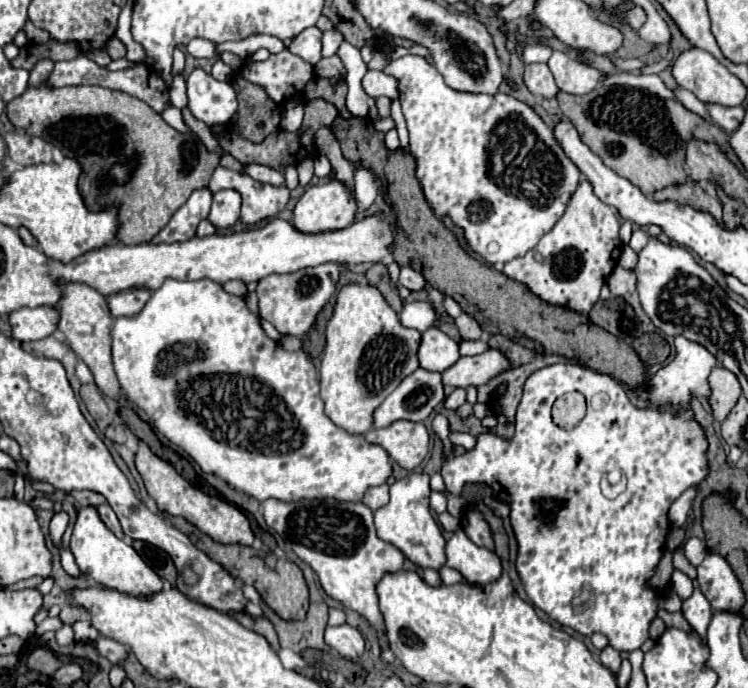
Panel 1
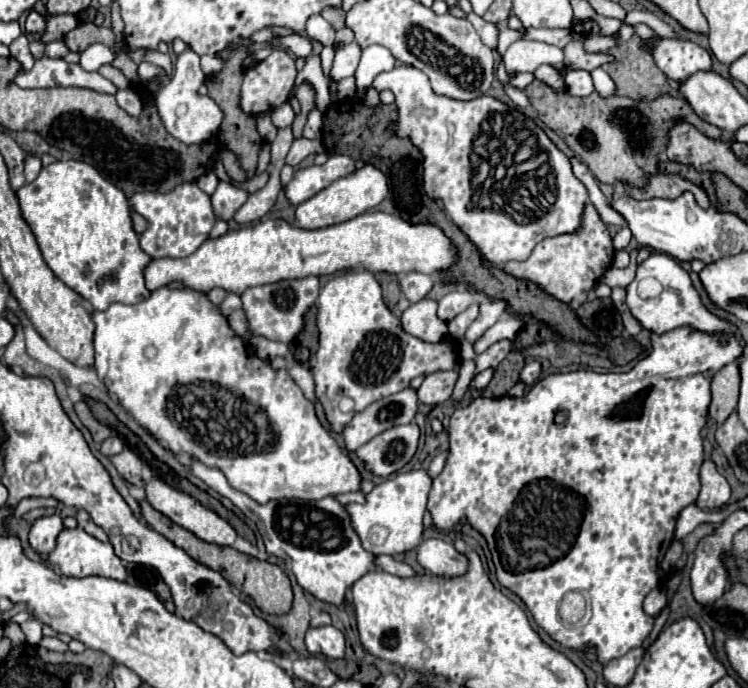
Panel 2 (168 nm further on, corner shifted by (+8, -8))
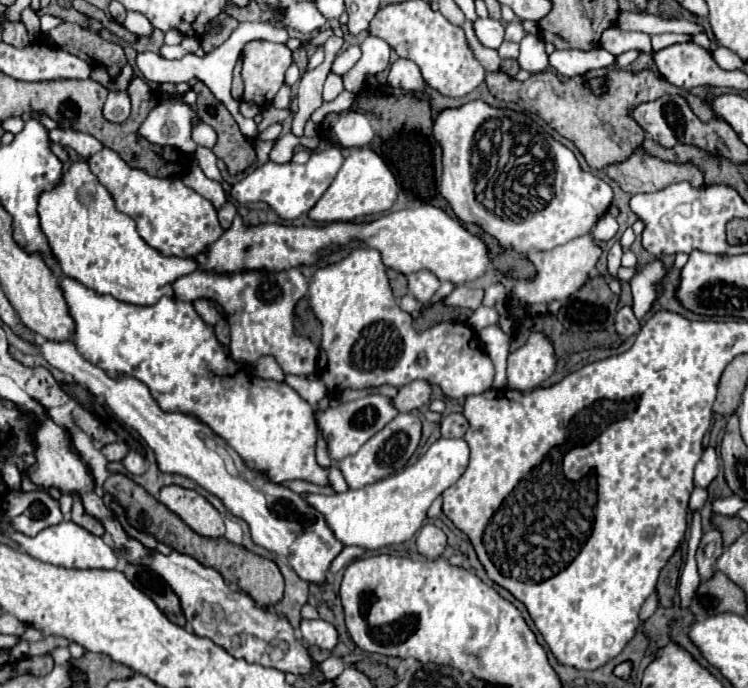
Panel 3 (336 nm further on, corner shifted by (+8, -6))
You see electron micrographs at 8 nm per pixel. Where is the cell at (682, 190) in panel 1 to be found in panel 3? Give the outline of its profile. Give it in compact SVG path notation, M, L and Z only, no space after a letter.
M637 148L627 160L609 164L605 168L607 176L619 182L619 186L629 194L639 192L655 192L669 184L687 180L695 188L703 186L703 174L701 170L691 164L679 164L679 162L665 162L651 154L647 154L643 148Z

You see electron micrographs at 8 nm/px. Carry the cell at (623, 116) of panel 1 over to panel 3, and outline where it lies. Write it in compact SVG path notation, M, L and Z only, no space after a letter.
M607 68L607 70L593 70L589 76L601 76L601 72L615 72L615 84L609 86L609 92L605 96L593 96L589 88L581 84L581 76L573 76L567 82L561 82L557 72L543 70L539 74L531 74L527 82L517 82L515 78L507 76L505 72L487 72L487 88L497 100L513 100L513 102L525 102L541 120L545 120L553 130L557 130L563 138L569 138L577 150L585 156L587 164L591 168L605 168L607 164L613 164L617 160L625 160L633 148L639 148L645 132L639 128L639 124L629 116L629 108L635 108L641 102L655 100L663 94L681 94L691 104L693 112L701 120L713 118L713 108L709 100L693 96L689 90L677 88L669 84L665 78L657 76L653 70L619 70L619 68Z

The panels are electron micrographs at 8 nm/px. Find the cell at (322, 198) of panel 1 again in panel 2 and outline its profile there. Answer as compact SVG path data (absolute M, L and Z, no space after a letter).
M367 164L359 170L355 170L353 174L335 180L331 186L317 192L313 198L301 202L295 210L295 222L303 230L317 230L317 228L335 226L335 224L341 224L345 220L351 220L351 218L375 208L385 196L387 196L387 180L385 180L383 172L377 170L375 166Z

